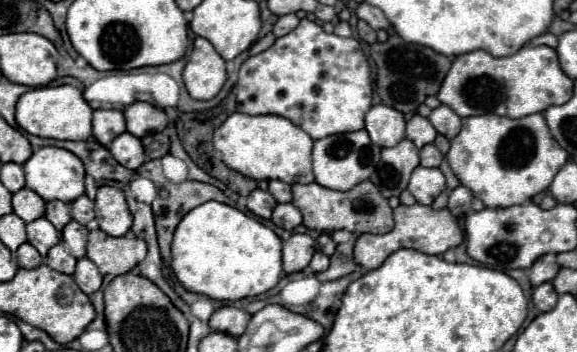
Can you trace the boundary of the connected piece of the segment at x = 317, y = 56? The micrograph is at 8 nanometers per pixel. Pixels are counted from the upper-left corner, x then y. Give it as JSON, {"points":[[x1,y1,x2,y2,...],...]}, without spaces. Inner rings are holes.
{"points":[[301,19,299,27,279,37,267,51,251,55,239,69,237,81,237,111,247,115,281,115,309,133,311,139,323,139,335,133,349,133,363,129,363,117,371,109,373,83,367,57,353,37,339,37,325,33,321,25]]}

